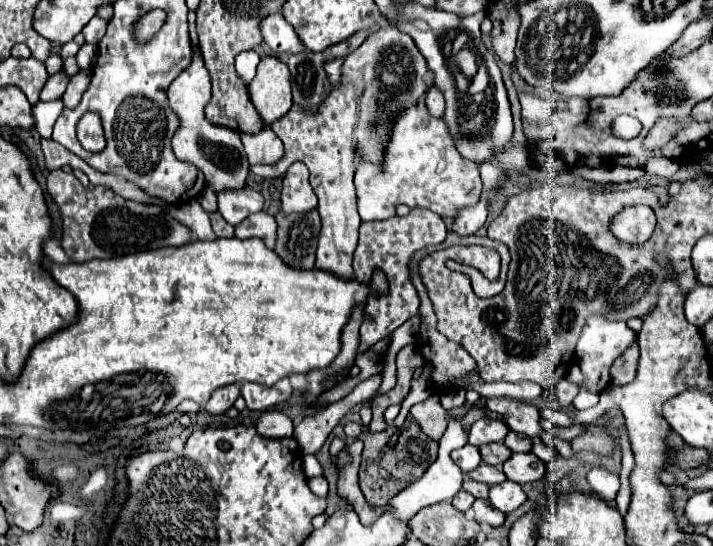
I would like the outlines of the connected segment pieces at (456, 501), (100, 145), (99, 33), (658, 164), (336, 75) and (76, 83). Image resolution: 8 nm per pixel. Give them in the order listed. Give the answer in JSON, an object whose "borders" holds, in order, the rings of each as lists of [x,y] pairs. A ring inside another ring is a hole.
{"borders":[[[[461,490],[461,492],[453,498],[453,506],[455,506],[457,510],[461,510],[461,512],[467,512],[473,502],[475,502],[473,494],[469,494],[469,492],[465,492],[465,490]]],[[[87,112],[79,124],[77,124],[77,138],[83,144],[85,150],[99,152],[105,148],[105,136],[103,136],[103,126],[101,120],[95,112]]],[[[101,16],[93,18],[85,28],[83,28],[83,36],[87,44],[97,44],[107,32],[107,20],[103,20]]],[[[652,157],[647,161],[645,171],[648,174],[658,175],[670,179],[679,168],[680,164],[675,159],[671,158],[669,159],[665,157],[659,158]],[[655,172],[666,172],[666,173],[655,173]]],[[[335,58],[333,62],[325,64],[325,70],[327,70],[331,86],[339,86],[341,84],[341,66],[343,66],[343,58]]],[[[81,70],[77,72],[69,84],[67,84],[67,90],[62,96],[64,107],[75,108],[81,101],[83,92],[85,92],[85,86],[89,84],[89,78],[91,78],[91,72],[89,70]]]]}

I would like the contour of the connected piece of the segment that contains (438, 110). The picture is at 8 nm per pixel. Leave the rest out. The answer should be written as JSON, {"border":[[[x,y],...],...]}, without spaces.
{"border":[[[429,86],[427,94],[425,94],[425,104],[427,104],[427,108],[431,110],[431,116],[441,116],[443,110],[445,110],[443,94],[441,94],[435,86]]]}

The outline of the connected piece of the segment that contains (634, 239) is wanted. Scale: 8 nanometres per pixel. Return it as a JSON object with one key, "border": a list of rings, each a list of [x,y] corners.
{"border":[[[633,206],[617,214],[611,222],[611,232],[633,247],[641,247],[653,234],[655,214],[649,206]]]}

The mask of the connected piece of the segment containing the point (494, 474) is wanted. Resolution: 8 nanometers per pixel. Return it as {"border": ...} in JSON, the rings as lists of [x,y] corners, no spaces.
{"border":[[[481,464],[481,466],[477,466],[473,472],[469,472],[469,476],[471,476],[473,480],[477,480],[477,482],[485,482],[485,484],[489,484],[489,486],[505,482],[505,474],[503,474],[503,470],[493,468],[493,466],[489,466],[489,464]]]}

